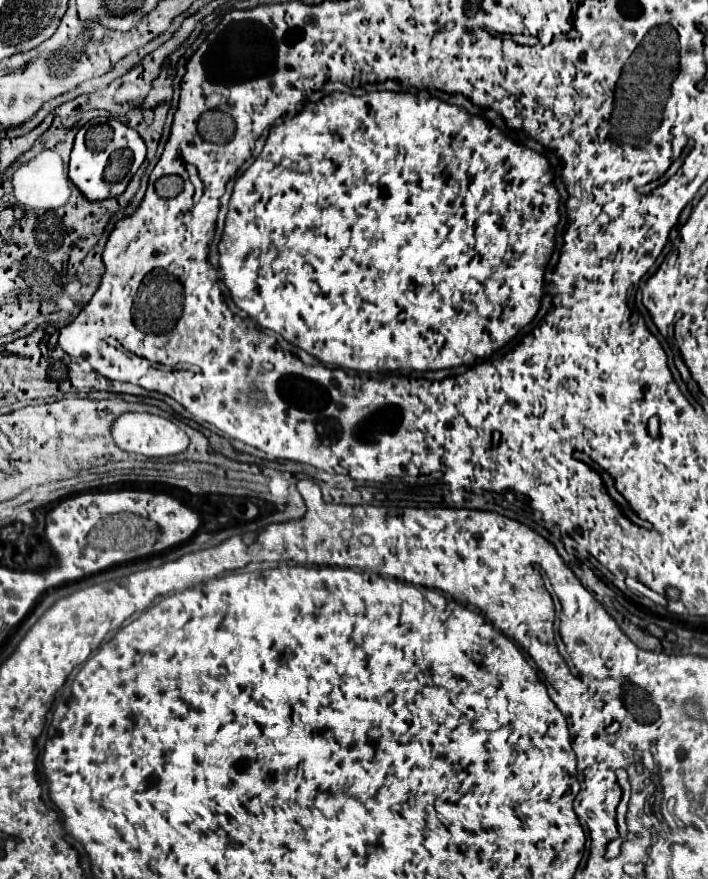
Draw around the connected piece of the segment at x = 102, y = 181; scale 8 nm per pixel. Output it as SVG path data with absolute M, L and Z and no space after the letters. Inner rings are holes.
M95 118L87 128L83 126L71 150L69 180L89 202L117 198L125 192L129 180L145 160L145 142L141 136L113 118Z

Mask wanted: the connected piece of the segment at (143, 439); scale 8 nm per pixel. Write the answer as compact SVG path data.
M123 412L113 420L111 428L113 442L125 450L125 452L135 452L143 454L147 458L165 458L165 456L175 456L187 450L189 446L189 436L171 420L151 414L151 412Z

